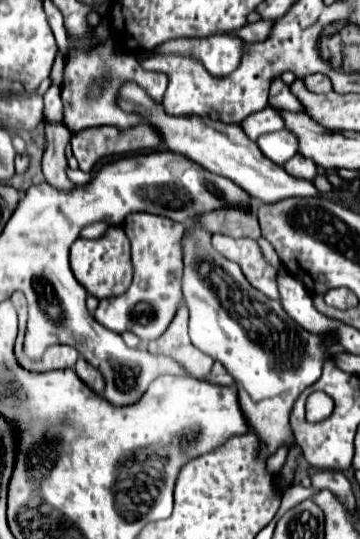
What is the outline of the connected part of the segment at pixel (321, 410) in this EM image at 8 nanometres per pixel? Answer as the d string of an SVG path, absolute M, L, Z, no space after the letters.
M314 393L308 397L306 401L306 415L308 415L308 421L320 421L324 419L326 415L330 415L332 411L332 399L326 395L326 393Z

